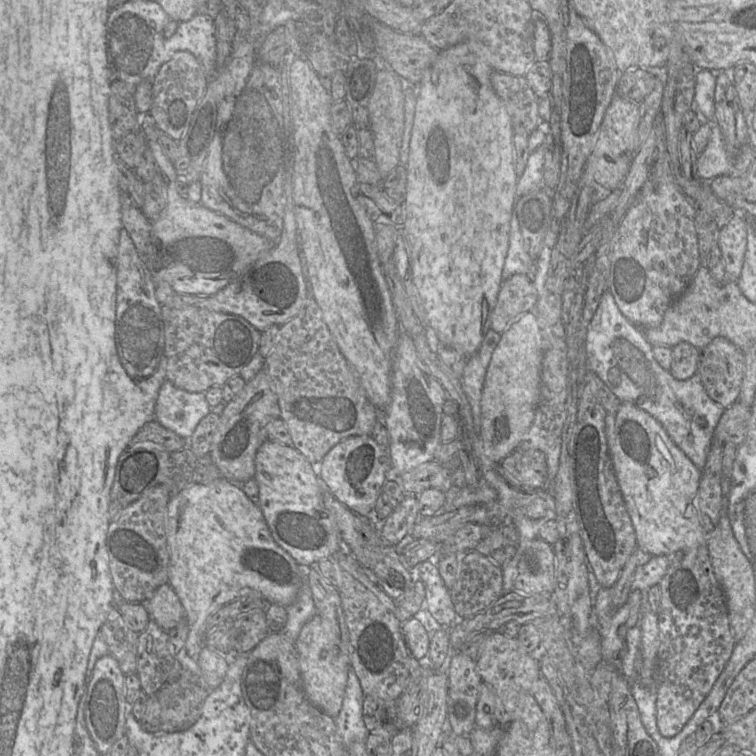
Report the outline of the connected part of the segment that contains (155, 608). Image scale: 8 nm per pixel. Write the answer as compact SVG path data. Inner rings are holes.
M159 586L152 596L141 602L153 620L165 631L170 631L185 619L183 605L172 586Z

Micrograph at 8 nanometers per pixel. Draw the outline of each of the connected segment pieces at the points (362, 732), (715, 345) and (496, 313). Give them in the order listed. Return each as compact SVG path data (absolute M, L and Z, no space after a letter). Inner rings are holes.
M350 666L342 708L334 719L337 733L349 752L353 743L365 743L370 733L363 721L364 697L360 681Z
M724 337L714 338L708 345L699 350L697 374L708 396L726 409L737 401L741 390L744 375L744 354Z
M526 274L512 275L501 285L491 315L490 328L502 334L514 319L522 314L535 312L538 298L538 291L531 277Z

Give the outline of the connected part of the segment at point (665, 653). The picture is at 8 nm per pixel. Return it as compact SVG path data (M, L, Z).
M708 544L689 549L678 561L671 561L659 583L661 590L658 626L660 646L655 669L657 726L665 737L678 734L712 689L735 645L725 594L713 571Z

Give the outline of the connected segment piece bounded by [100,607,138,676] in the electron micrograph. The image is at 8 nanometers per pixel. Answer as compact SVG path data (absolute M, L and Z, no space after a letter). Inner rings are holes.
M113 607L100 629L100 636L117 660L122 673L136 673L138 634L125 623L120 611Z

